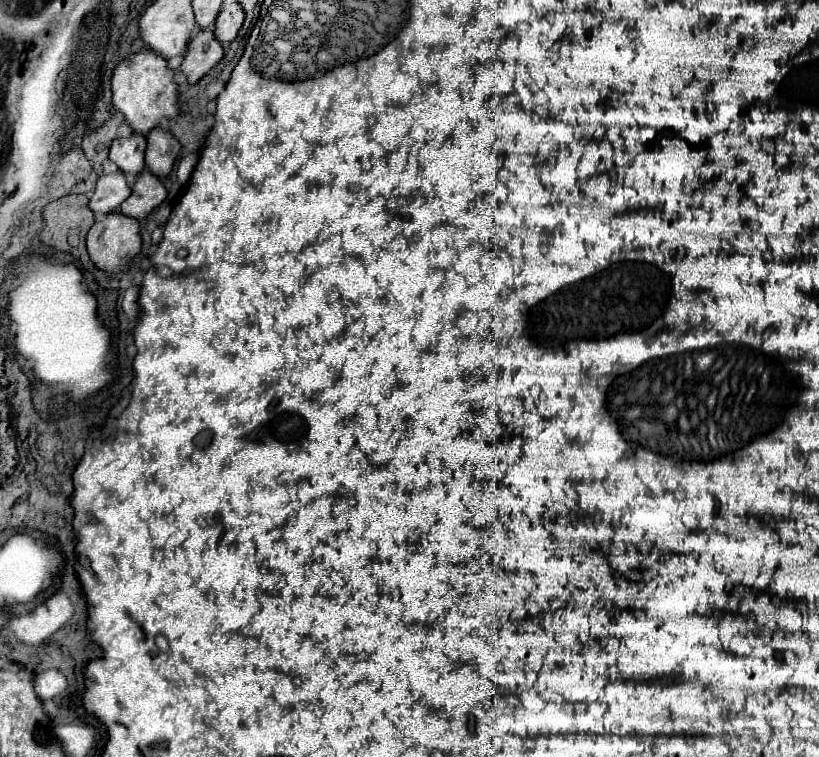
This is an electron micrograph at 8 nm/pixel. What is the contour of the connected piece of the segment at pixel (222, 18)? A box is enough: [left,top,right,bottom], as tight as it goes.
[215,2,245,44]

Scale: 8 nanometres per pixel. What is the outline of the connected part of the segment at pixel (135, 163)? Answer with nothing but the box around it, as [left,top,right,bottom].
[109,132,147,178]

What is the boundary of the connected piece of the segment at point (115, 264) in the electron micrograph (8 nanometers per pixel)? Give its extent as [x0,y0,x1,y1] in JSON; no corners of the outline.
[87,214,139,272]

